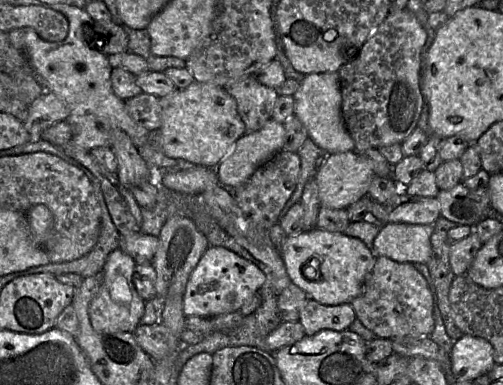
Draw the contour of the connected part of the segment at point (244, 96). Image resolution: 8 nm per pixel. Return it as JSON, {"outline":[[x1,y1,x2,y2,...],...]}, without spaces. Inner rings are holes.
{"outline":[[254,75,242,77,223,87,236,101,245,133,259,130,271,118,278,94,274,88,261,84]]}

